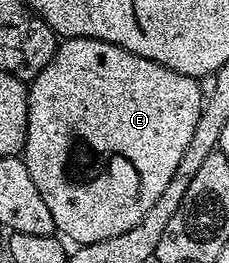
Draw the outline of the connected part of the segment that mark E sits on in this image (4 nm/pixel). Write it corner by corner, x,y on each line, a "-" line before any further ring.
65,38
60,41
47,66
39,70
39,74
28,85
29,109
27,110
27,134
25,135
25,151
23,159
27,166
27,174
31,174
31,182
39,194
43,194
43,202
47,202
47,210
51,210
51,218
55,222
57,232
62,237
70,236
74,245
99,242
103,238
122,236
131,226
159,202
163,190
167,190
167,182
175,175
175,166
179,166
179,158
183,158
183,150
187,150
187,142
191,142
191,134
195,134
195,122
199,122
199,114
203,107
203,92
196,79
187,74
179,74
159,62
151,62
139,54
131,54
131,50
123,50
111,42
92,40
91,38

